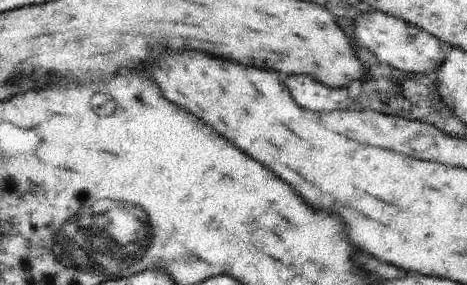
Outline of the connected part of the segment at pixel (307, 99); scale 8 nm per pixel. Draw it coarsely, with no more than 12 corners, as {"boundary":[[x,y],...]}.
{"boundary":[[290,75],[292,99],[312,111],[344,109],[348,89]]}

